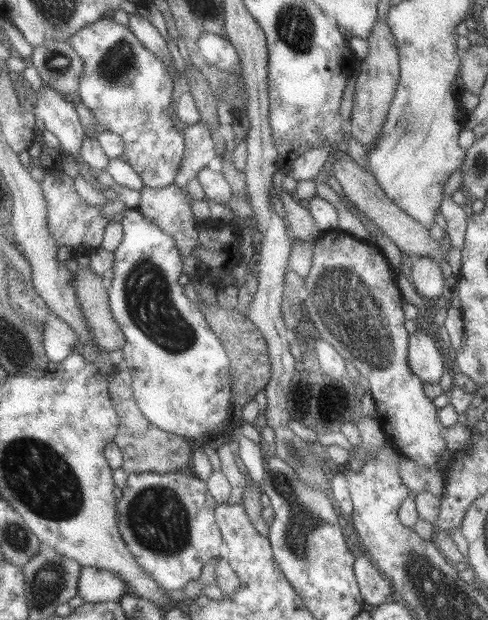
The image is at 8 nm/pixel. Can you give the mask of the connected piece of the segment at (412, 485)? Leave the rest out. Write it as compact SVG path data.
M398 454L398 457L397 472L399 472L399 478L412 496L421 491L429 491L437 498L443 496L445 480L442 473L436 469L421 467L403 455Z

